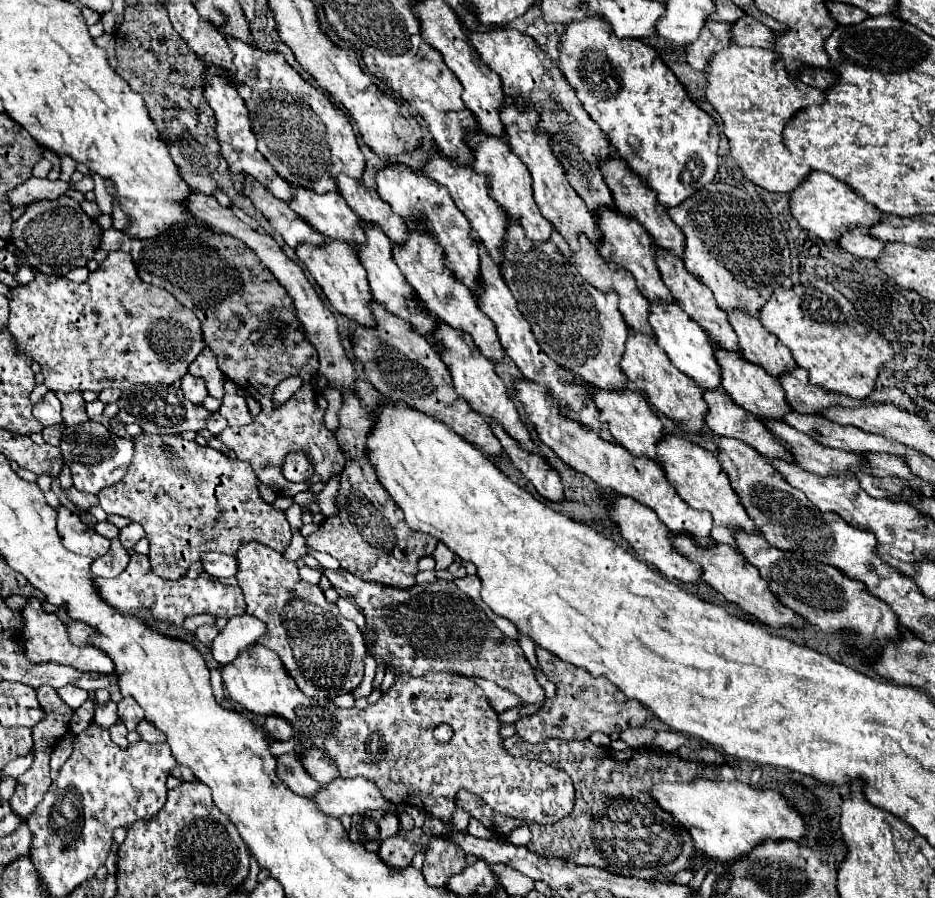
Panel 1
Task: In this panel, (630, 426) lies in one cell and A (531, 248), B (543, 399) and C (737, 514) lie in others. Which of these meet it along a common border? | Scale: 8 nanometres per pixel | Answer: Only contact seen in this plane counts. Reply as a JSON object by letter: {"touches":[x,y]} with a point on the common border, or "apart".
{"A":{"touches":[612,390]},"B":{"touches":[636,455]},"C":{"touches":[656,446]}}

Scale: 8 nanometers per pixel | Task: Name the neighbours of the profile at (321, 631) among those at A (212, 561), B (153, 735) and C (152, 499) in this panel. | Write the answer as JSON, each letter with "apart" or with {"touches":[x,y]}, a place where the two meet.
{"A":{"touches":[236,566]},"B":"apart","C":{"touches":[260,543]}}

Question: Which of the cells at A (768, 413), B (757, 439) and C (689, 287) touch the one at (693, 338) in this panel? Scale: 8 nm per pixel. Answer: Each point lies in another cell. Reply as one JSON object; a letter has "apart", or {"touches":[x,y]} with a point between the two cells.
{"A":{"touches":[718,365]},"B":{"touches":[711,389]},"C":{"touches":[695,321]}}

